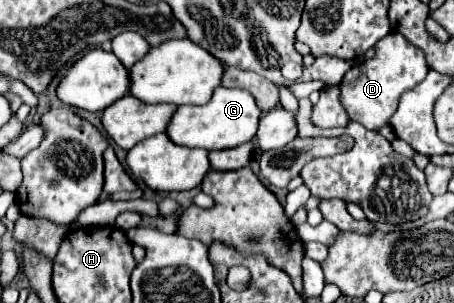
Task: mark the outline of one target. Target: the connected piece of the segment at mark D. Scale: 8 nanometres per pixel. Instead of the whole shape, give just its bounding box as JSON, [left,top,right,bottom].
[340,33,428,129]

